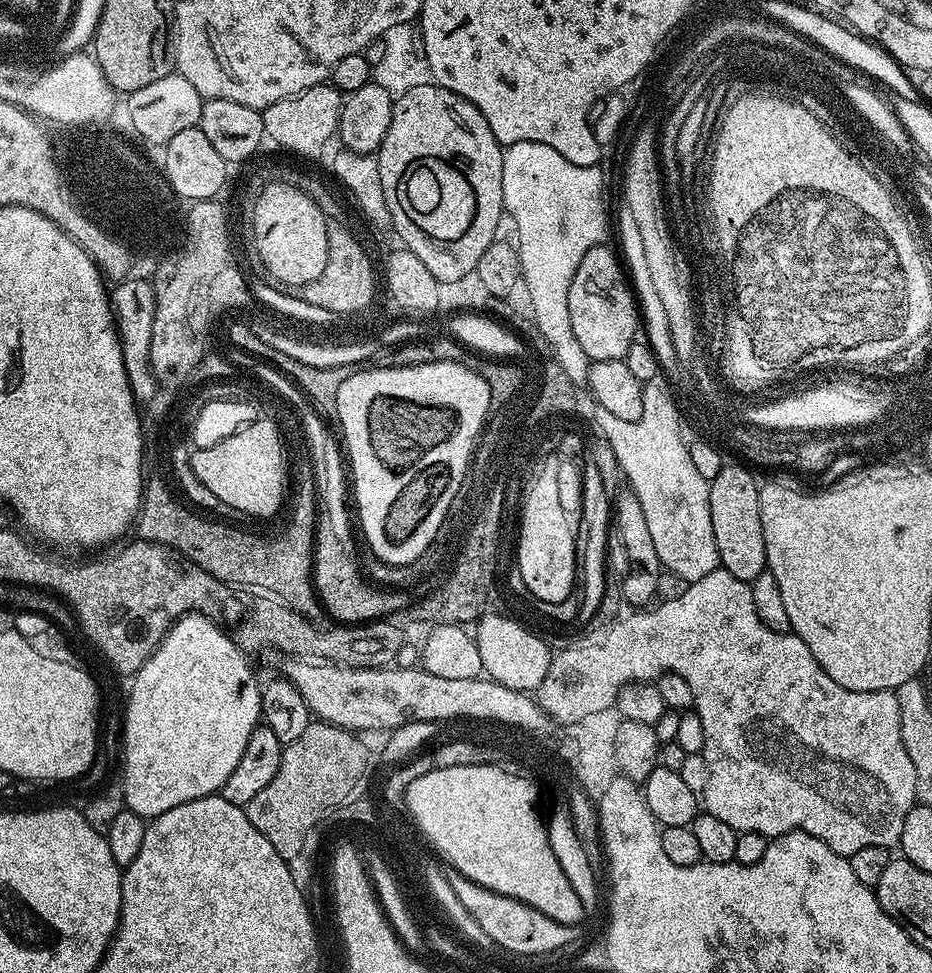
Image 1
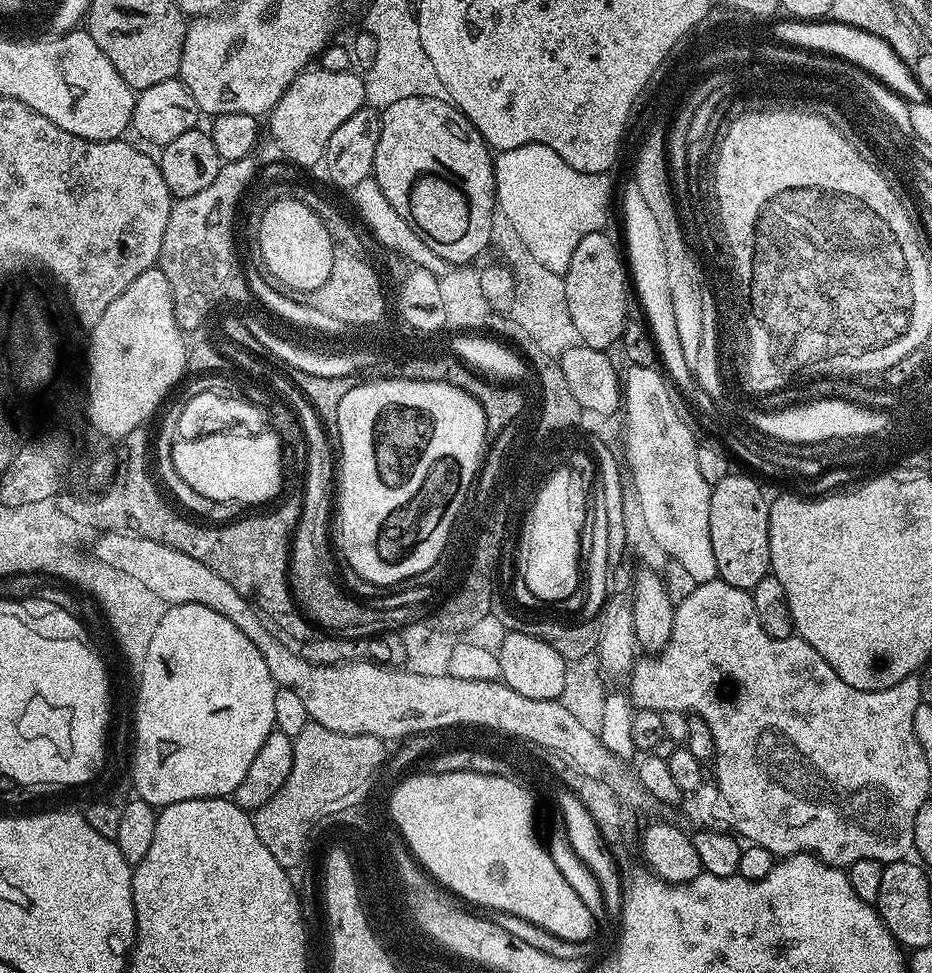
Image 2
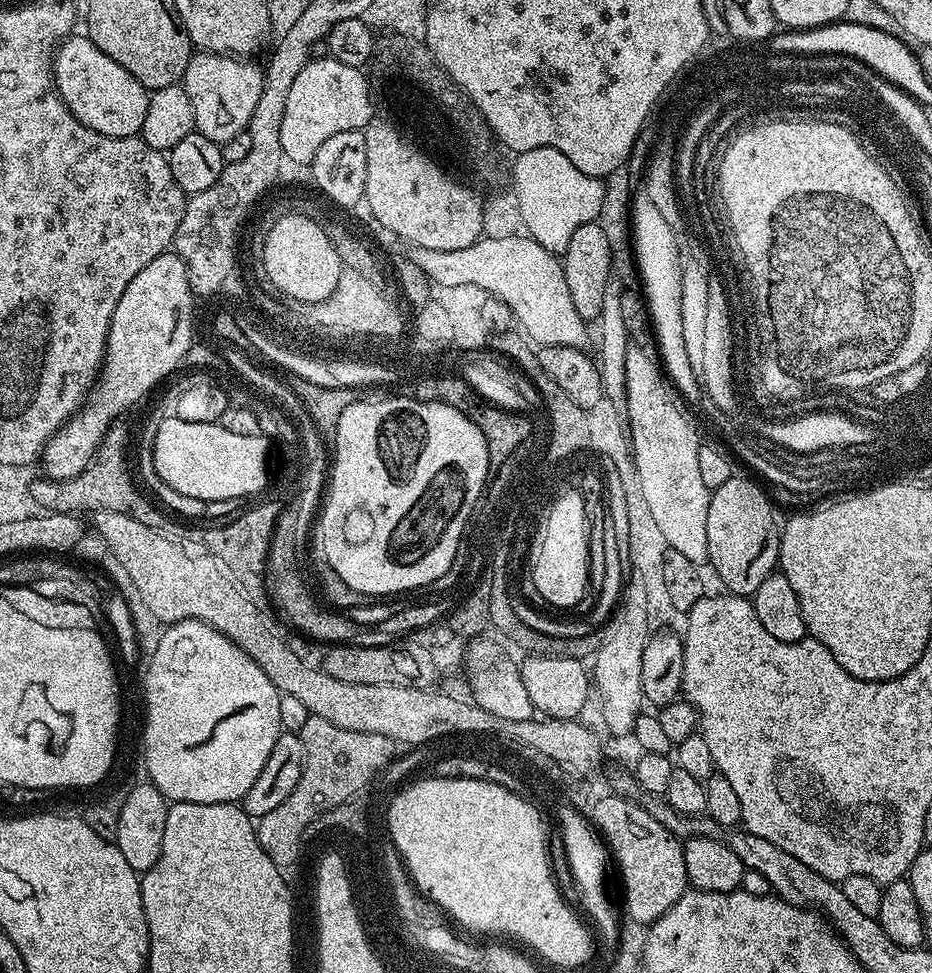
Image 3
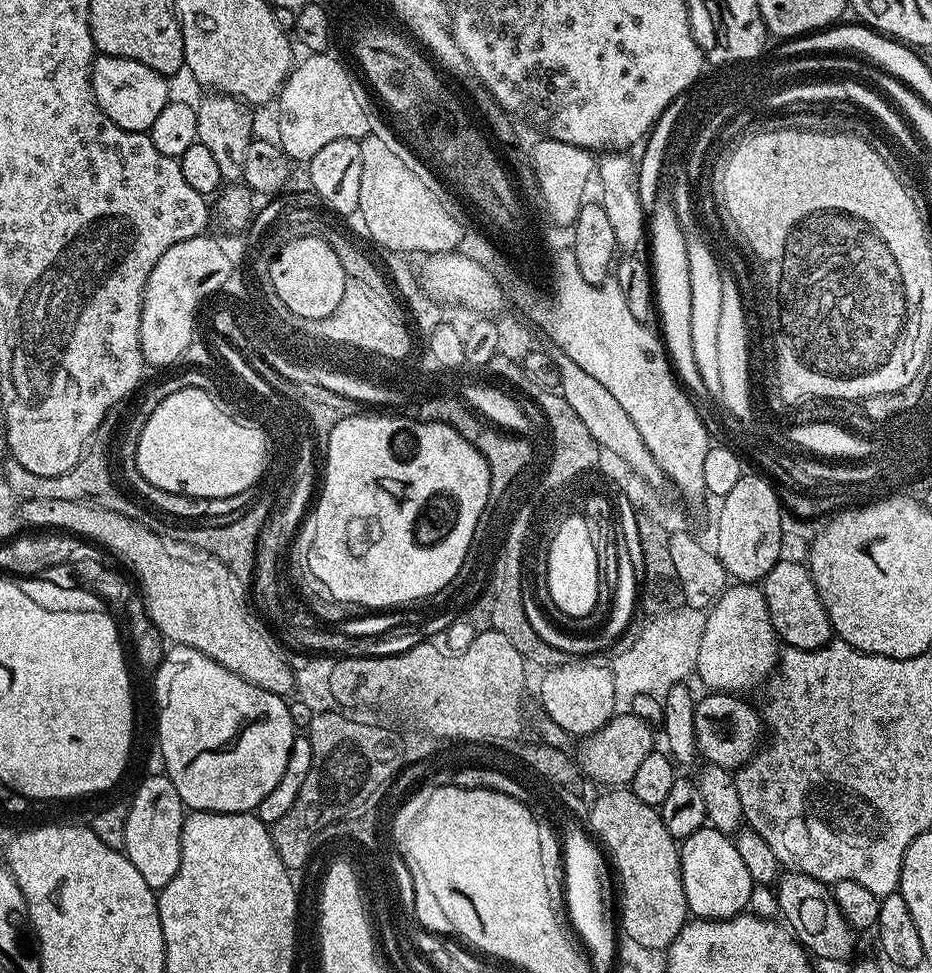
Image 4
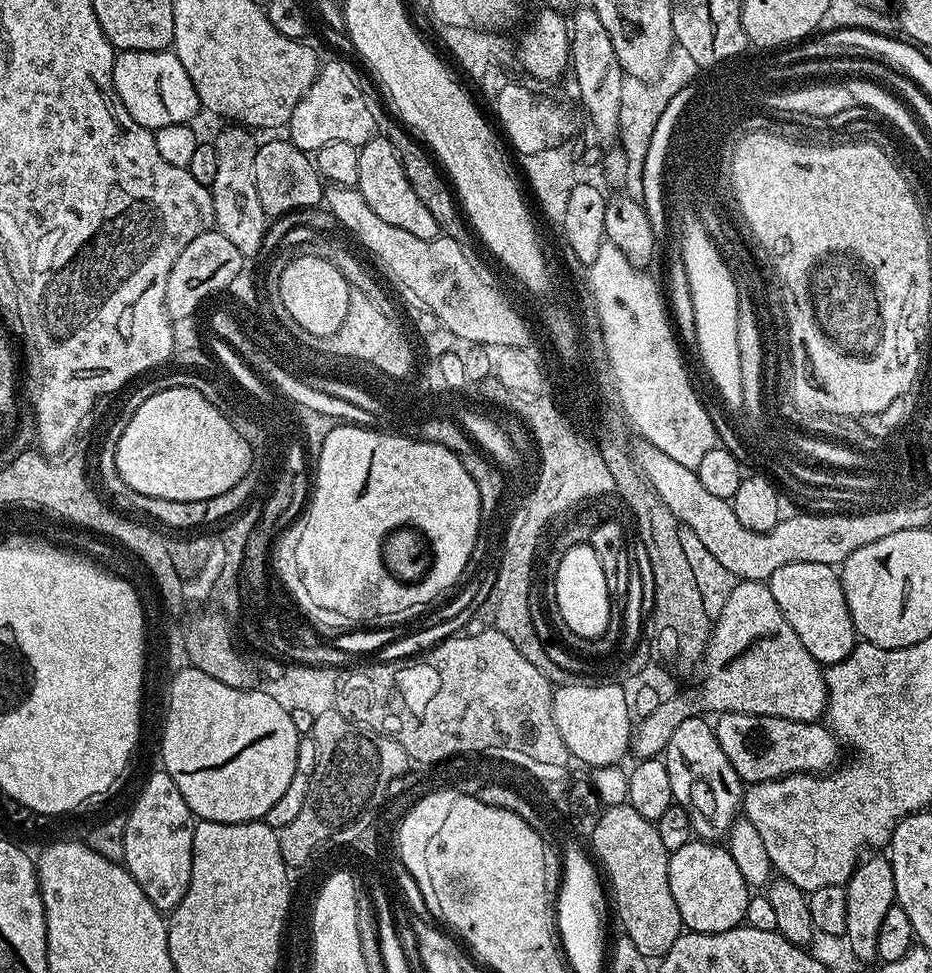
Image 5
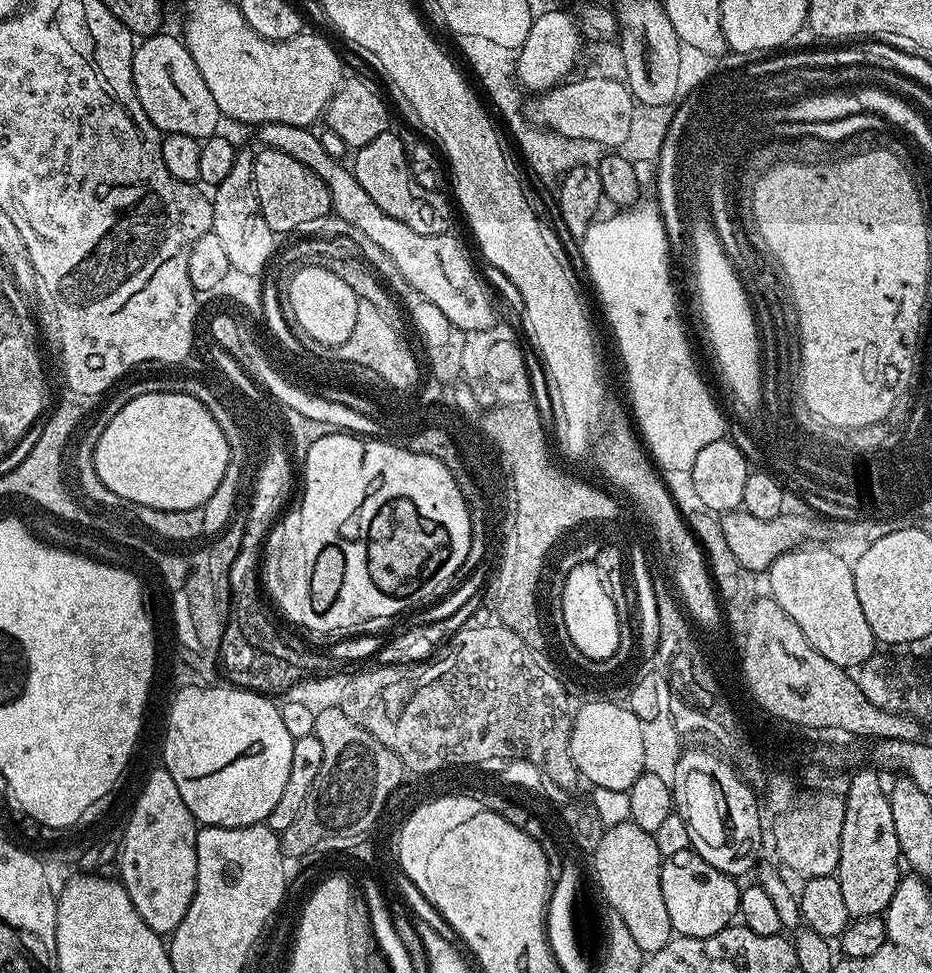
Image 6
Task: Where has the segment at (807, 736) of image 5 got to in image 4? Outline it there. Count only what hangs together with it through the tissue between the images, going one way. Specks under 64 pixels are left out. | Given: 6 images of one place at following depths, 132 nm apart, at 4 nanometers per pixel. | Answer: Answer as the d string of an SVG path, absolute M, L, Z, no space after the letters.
M709 691L706 695L700 696L696 702L696 709L694 710L694 738L696 739L697 753L707 763L717 764L729 770L738 770L745 764L748 759L753 756L757 748L762 744L762 720L750 705L736 694L729 694L727 691Z

